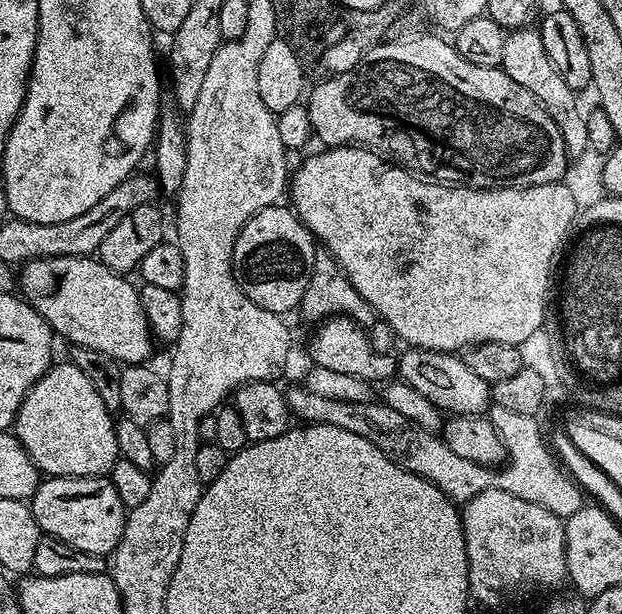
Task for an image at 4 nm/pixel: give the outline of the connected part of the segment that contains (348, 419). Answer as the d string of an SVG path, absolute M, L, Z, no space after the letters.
M304 387L287 389L285 396L292 418L300 417L300 422L312 425L341 427L341 431L353 431L353 435L369 439L373 447L382 451L390 461L397 463L405 471L425 479L456 503L466 503L473 495L496 488L509 491L509 495L517 495L517 499L529 499L529 503L541 503L545 511L553 511L553 515L564 519L576 513L585 503L582 491L563 474L562 467L547 450L538 420L529 414L517 414L499 405L490 410L489 416L493 427L501 435L507 452L505 464L496 472L494 468L473 463L473 459L461 459L461 455L449 451L449 447L438 432L413 423L413 419L405 419L405 415L393 411L393 407L383 404L380 400L342 402L341 399L327 399L315 395Z

